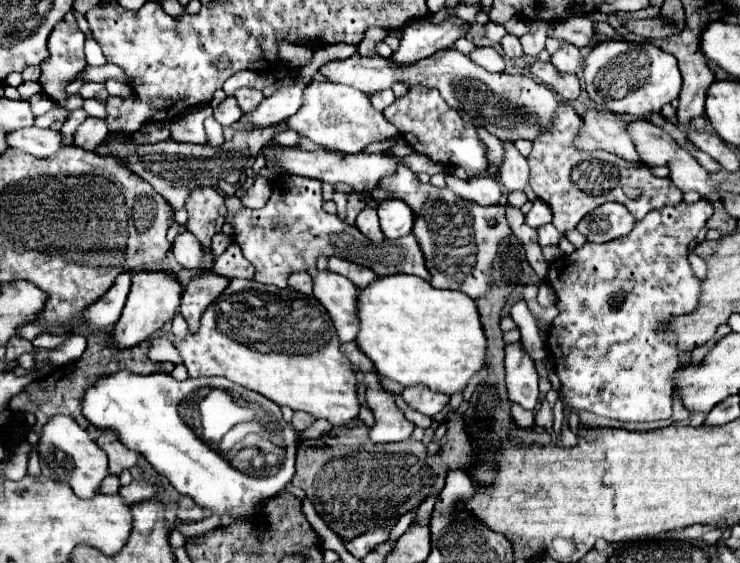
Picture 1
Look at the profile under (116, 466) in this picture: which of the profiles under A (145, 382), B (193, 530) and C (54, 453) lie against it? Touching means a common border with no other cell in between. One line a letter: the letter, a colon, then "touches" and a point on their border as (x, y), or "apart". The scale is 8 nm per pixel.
A: touches (120, 441)
B: apart
C: touches (105, 454)

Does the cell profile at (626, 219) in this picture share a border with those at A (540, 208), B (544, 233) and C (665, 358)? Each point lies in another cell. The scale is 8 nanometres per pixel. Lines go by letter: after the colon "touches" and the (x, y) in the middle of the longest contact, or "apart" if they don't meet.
A: apart
B: apart
C: touches (614, 239)

